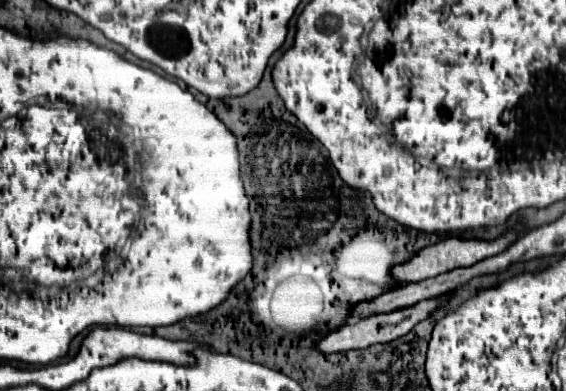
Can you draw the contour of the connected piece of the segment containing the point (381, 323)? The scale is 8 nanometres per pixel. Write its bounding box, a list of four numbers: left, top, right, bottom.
[314,297,444,353]

